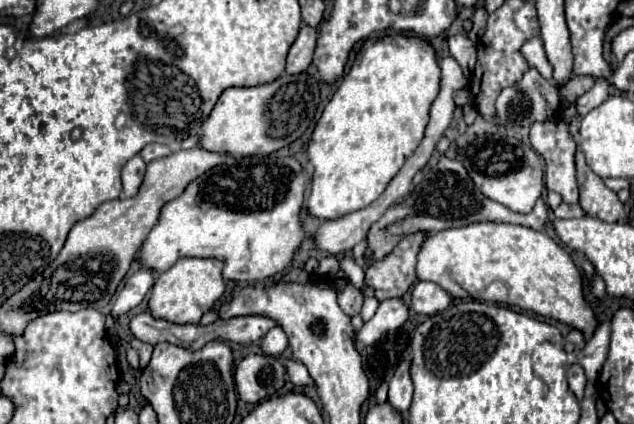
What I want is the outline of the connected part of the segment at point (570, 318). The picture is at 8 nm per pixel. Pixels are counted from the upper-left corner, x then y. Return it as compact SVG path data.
M480 222L430 234L420 248L416 274L420 280L440 284L456 298L468 294L480 302L518 306L520 310L558 320L580 330L586 342L598 328L592 304L582 290L582 274L570 254L546 232L526 226Z

